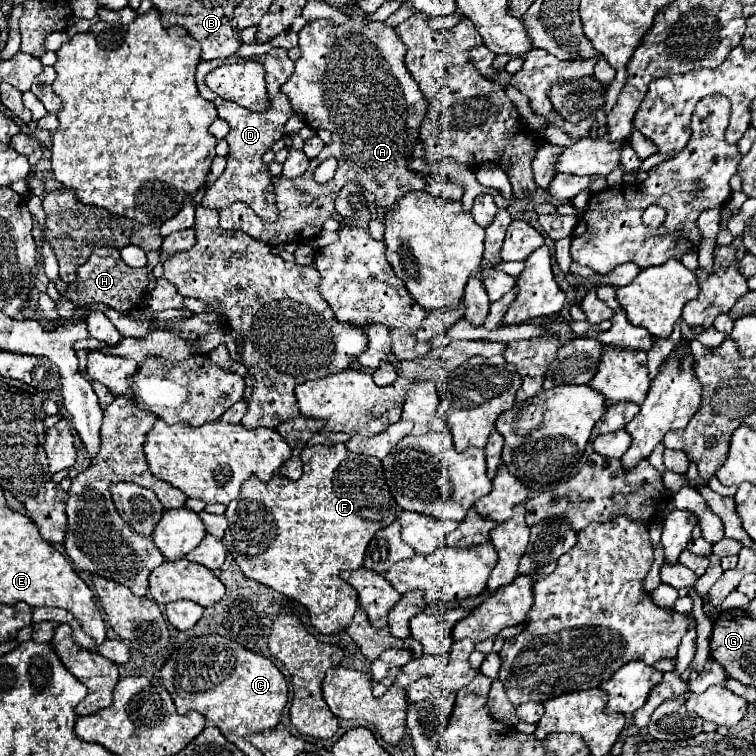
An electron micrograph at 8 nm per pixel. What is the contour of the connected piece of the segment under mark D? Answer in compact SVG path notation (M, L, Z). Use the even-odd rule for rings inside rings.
M272 48L270 52L258 56L256 60L262 63L264 70L266 70L266 90L268 90L268 98L270 98L270 108L264 110L264 112L254 112L254 110L248 110L248 108L240 108L238 104L232 104L232 102L228 102L224 98L216 96L210 88L206 88L204 78L206 78L206 74L210 70L214 70L216 66L241 62L241 59L231 56L223 59L202 60L198 64L198 68L196 68L196 86L198 86L198 92L202 94L202 98L212 100L216 104L218 116L224 118L224 120L228 120L228 124L230 124L230 132L226 136L226 142L230 146L230 152L226 156L226 160L228 160L226 170L222 172L222 176L214 184L208 186L208 190L206 190L204 198L202 198L202 206L224 208L224 206L228 206L232 202L242 200L242 202L250 204L250 208L256 212L258 218L262 218L264 222L272 224L272 222L278 220L278 208L276 208L272 174L270 174L268 166L262 162L262 154L266 150L270 150L270 146L284 136L284 124L294 114L288 96L282 94L282 90L280 90L280 86L288 80L288 74L292 74L294 62L288 58L288 54L286 54L284 48Z

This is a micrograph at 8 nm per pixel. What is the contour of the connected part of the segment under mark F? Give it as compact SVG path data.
M344 444L308 446L302 450L302 464L304 474L300 480L274 474L272 480L262 482L260 478L250 476L250 480L242 484L240 496L228 504L228 528L222 542L236 556L234 562L240 566L244 576L298 600L310 608L312 624L320 632L332 634L346 628L358 608L358 594L340 578L340 572L358 570L362 566L368 542L380 528L394 522L398 506L386 486L382 462L372 456L350 452Z

